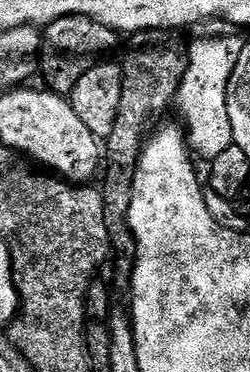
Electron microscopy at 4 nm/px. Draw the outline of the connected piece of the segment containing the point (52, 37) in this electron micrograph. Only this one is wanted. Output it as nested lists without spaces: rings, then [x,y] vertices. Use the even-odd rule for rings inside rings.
[[[62,17],[52,21],[41,33],[43,39],[43,52],[41,54],[41,77],[47,80],[46,88],[52,93],[69,95],[73,87],[77,87],[77,79],[85,75],[94,65],[98,65],[115,49],[115,44],[121,41],[120,34],[110,29],[108,25],[103,25],[100,21],[92,21],[89,17]]]

